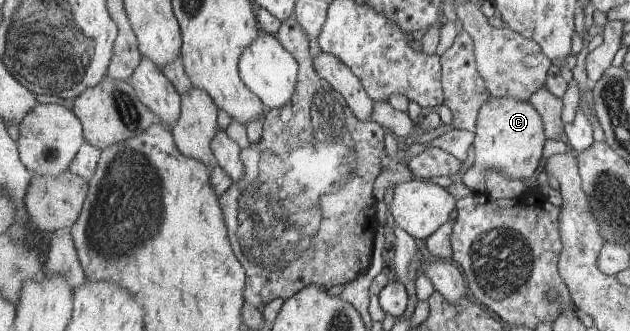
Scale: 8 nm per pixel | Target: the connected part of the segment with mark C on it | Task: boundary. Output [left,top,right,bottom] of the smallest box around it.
[473,96,544,182]

